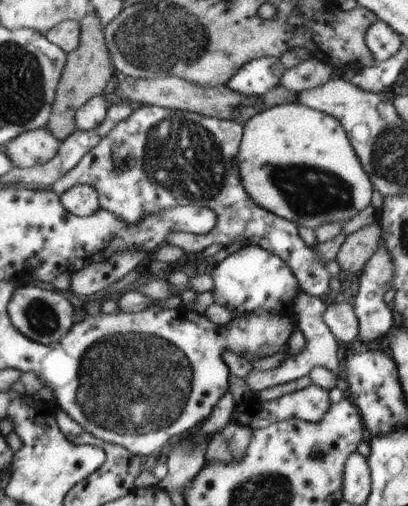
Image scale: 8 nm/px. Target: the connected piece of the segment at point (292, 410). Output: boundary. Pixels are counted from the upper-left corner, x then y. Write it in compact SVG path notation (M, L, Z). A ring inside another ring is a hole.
M312 383L306 388L295 391L290 394L279 396L274 400L266 402L259 402L256 399L249 399L239 404L234 410L233 423L245 422L253 430L259 428L266 428L273 422L281 422L291 418L299 418L311 423L321 422L326 413L331 407L331 397L329 397L329 390L319 387Z

